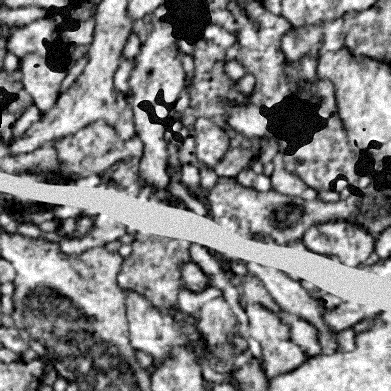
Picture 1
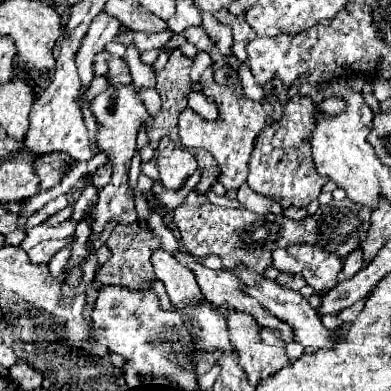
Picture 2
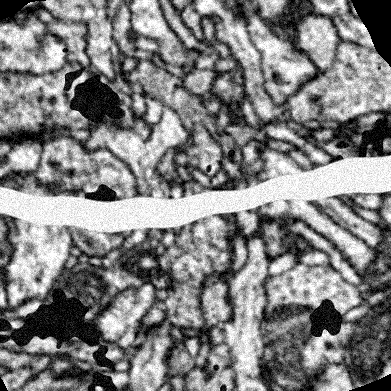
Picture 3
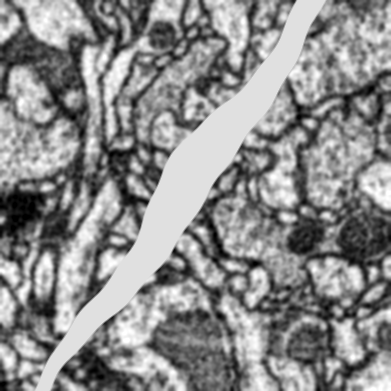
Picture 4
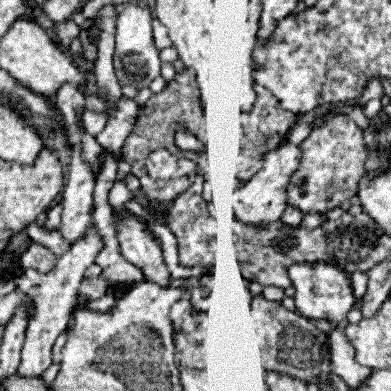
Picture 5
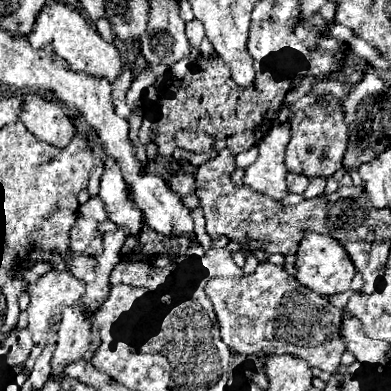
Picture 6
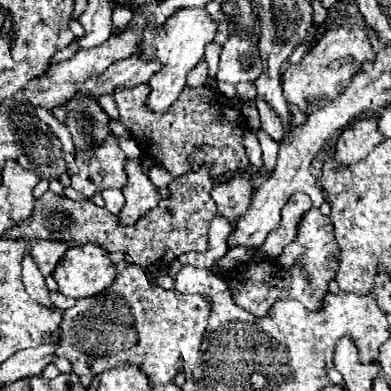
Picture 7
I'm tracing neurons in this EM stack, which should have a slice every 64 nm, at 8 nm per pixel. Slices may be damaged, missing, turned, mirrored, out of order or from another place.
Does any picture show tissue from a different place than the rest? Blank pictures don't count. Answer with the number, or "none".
none

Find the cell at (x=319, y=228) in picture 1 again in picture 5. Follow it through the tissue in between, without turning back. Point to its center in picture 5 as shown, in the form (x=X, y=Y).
(x=324, y=292)

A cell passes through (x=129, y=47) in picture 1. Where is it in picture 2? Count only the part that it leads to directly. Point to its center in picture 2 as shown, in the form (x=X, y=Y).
(x=101, y=62)

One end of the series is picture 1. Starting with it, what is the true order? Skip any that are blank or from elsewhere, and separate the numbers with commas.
1, 2, 3, 4, 5, 6, 7

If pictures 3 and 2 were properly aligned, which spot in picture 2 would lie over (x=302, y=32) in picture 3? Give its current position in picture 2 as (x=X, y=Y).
(x=27, y=96)

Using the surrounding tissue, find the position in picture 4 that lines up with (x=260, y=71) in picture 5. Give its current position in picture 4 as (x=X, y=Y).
(x=256, y=45)

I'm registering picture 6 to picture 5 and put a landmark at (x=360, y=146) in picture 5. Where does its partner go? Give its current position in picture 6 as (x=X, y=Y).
(x=347, y=118)

